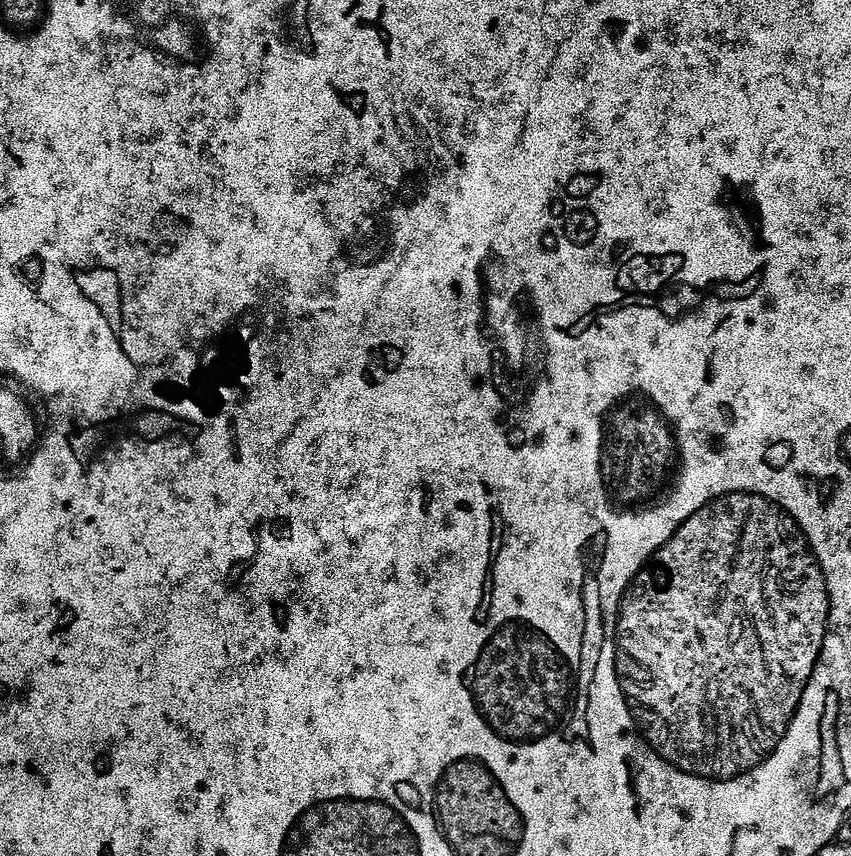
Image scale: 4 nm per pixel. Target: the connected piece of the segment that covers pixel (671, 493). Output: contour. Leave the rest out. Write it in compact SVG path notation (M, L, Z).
M632 388L624 396L616 396L604 412L600 412L600 448L596 448L596 472L600 472L600 492L608 500L608 508L616 516L644 516L644 512L656 512L656 508L668 508L680 492L680 480L684 480L684 444L680 444L680 420L668 416L668 408L644 392L644 388Z

